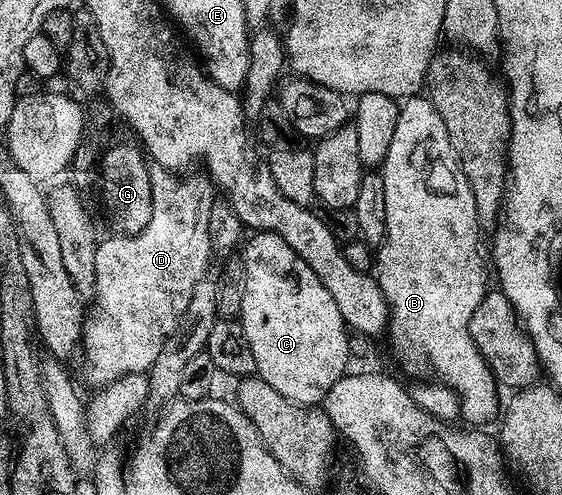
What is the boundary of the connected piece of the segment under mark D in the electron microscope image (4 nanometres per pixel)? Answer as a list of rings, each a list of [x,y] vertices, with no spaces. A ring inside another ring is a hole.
[[[154,167],[152,169],[153,182],[153,202],[151,207],[151,220],[147,222],[143,230],[133,235],[110,235],[110,240],[102,239],[98,243],[95,250],[95,301],[97,305],[94,306],[93,312],[91,308],[91,315],[86,319],[83,325],[83,352],[85,348],[85,360],[89,365],[85,368],[85,376],[90,380],[94,386],[102,386],[115,382],[116,379],[122,378],[123,375],[135,374],[136,372],[148,373],[156,358],[159,357],[159,352],[163,349],[163,344],[174,333],[178,331],[177,323],[184,318],[185,312],[190,311],[190,304],[194,300],[194,292],[197,291],[201,280],[205,276],[205,267],[209,264],[209,256],[213,252],[212,244],[208,240],[208,218],[211,217],[212,206],[215,203],[215,185],[208,175],[201,174],[201,176],[189,176],[193,174],[174,174],[167,168]]]

